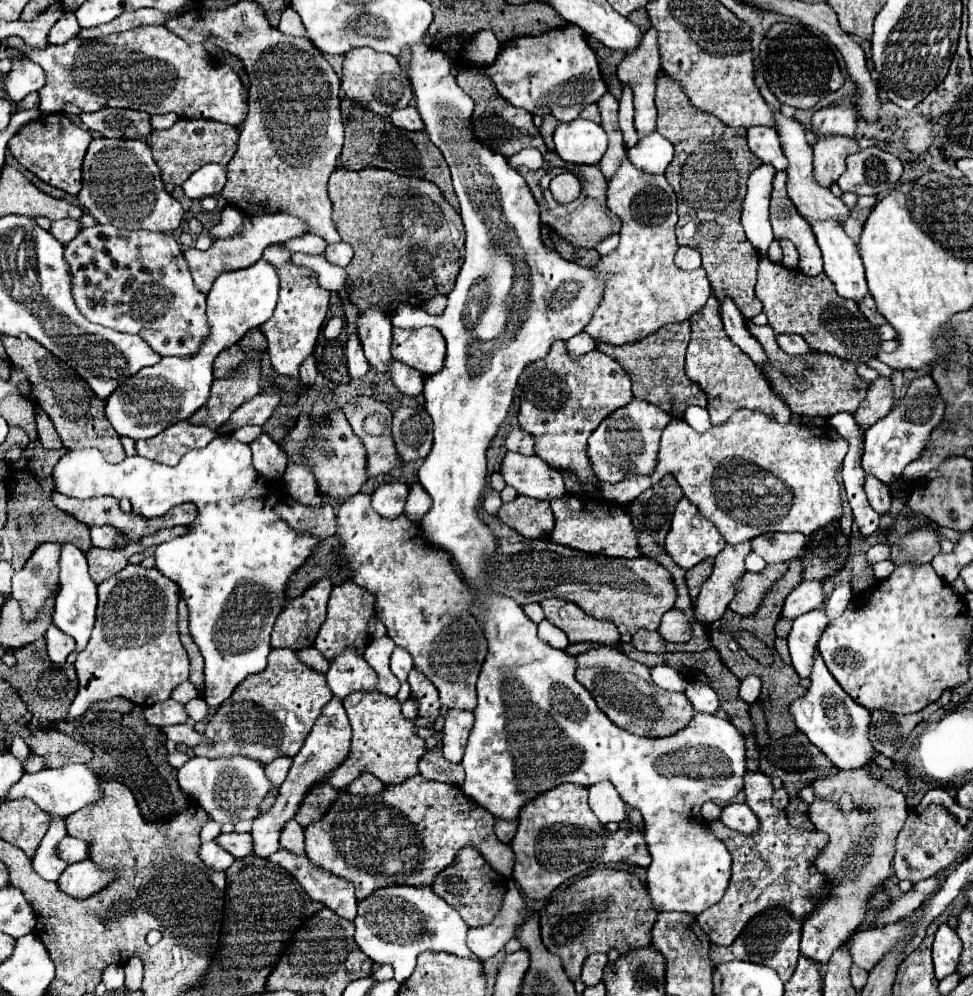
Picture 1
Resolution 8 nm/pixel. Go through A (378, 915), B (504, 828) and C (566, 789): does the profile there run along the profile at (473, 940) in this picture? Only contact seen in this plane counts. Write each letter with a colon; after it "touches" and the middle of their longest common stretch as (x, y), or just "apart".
A: touches (467, 945)
B: apart
C: touches (517, 887)

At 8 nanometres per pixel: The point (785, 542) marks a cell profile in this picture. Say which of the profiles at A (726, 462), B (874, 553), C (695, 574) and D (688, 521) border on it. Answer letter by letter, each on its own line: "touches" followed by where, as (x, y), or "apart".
A: touches (780, 531)
B: apart
C: apart
D: apart

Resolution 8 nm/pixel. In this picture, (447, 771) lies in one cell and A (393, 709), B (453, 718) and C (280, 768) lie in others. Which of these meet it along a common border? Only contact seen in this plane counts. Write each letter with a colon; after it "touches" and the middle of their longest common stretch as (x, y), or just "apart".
A: touches (418, 762)
B: touches (446, 758)
C: apart

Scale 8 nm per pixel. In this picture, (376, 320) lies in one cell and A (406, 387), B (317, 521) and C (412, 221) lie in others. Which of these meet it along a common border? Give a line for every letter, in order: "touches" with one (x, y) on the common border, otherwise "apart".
A: touches (389, 368)
B: apart
C: touches (378, 308)

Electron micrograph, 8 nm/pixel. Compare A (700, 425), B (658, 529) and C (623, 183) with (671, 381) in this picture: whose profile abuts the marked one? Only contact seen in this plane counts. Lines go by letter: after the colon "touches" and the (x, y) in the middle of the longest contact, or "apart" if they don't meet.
A: touches (695, 405)
B: apart
C: touches (644, 337)

